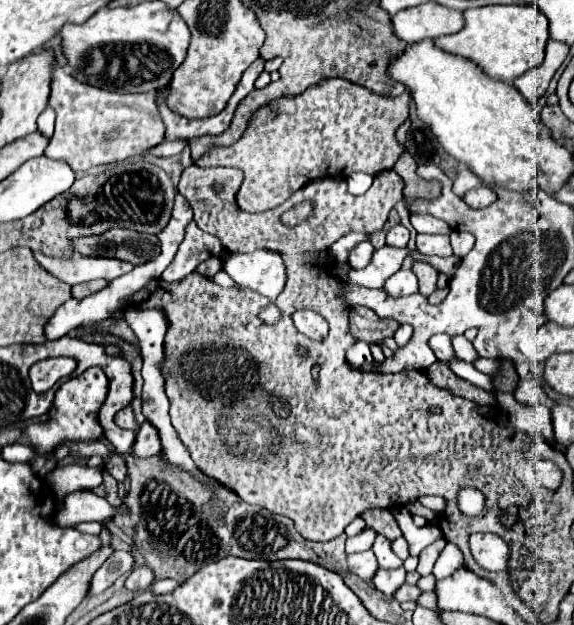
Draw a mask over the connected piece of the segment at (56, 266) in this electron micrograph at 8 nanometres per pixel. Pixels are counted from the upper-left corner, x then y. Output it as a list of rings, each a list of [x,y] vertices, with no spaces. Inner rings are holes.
[[[36,250],[32,254],[42,268],[46,268],[56,278],[60,278],[60,280],[64,280],[72,286],[80,284],[80,282],[96,280],[96,278],[114,280],[114,278],[132,270],[132,266],[128,262],[120,262],[120,260],[114,260],[114,258],[82,258],[82,256],[76,256],[74,260],[66,260],[66,258],[58,258],[58,256],[44,256],[42,252],[36,252]]]

